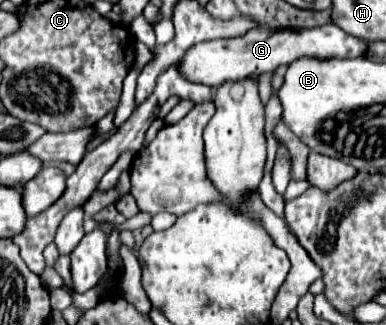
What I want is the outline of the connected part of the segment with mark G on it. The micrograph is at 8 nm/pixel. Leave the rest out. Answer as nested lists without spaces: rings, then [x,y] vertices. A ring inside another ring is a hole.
[[[326,24],[310,30],[272,30],[266,26],[250,30],[246,36],[228,38],[228,40],[208,40],[202,44],[194,44],[194,48],[186,50],[186,56],[178,62],[178,70],[186,80],[218,86],[228,80],[242,80],[252,74],[272,72],[282,64],[290,64],[300,56],[316,56],[316,58],[360,58],[366,52],[366,42],[344,34],[336,24]]]

